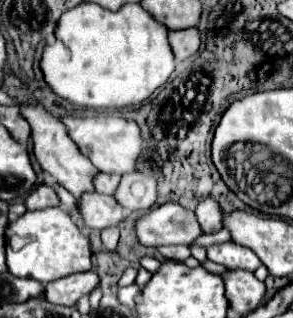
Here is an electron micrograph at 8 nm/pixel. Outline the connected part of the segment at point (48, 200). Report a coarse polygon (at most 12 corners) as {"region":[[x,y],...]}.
{"region":[[39,184],[27,198],[27,210],[57,206],[49,184]]}

